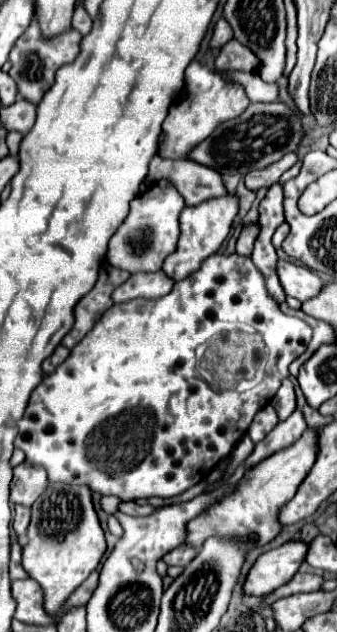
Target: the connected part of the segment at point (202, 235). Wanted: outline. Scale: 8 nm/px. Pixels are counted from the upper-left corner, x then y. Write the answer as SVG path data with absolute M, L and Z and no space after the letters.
M227 193L223 197L203 201L195 207L185 207L181 211L181 217L179 217L181 235L179 235L177 251L171 253L171 257L167 257L167 261L163 263L163 271L167 275L171 275L175 281L179 281L179 279L191 275L195 269L199 269L201 261L207 259L209 255L213 255L221 247L225 237L229 235L229 229L231 229L231 223L235 219L237 211L239 211L237 193Z

